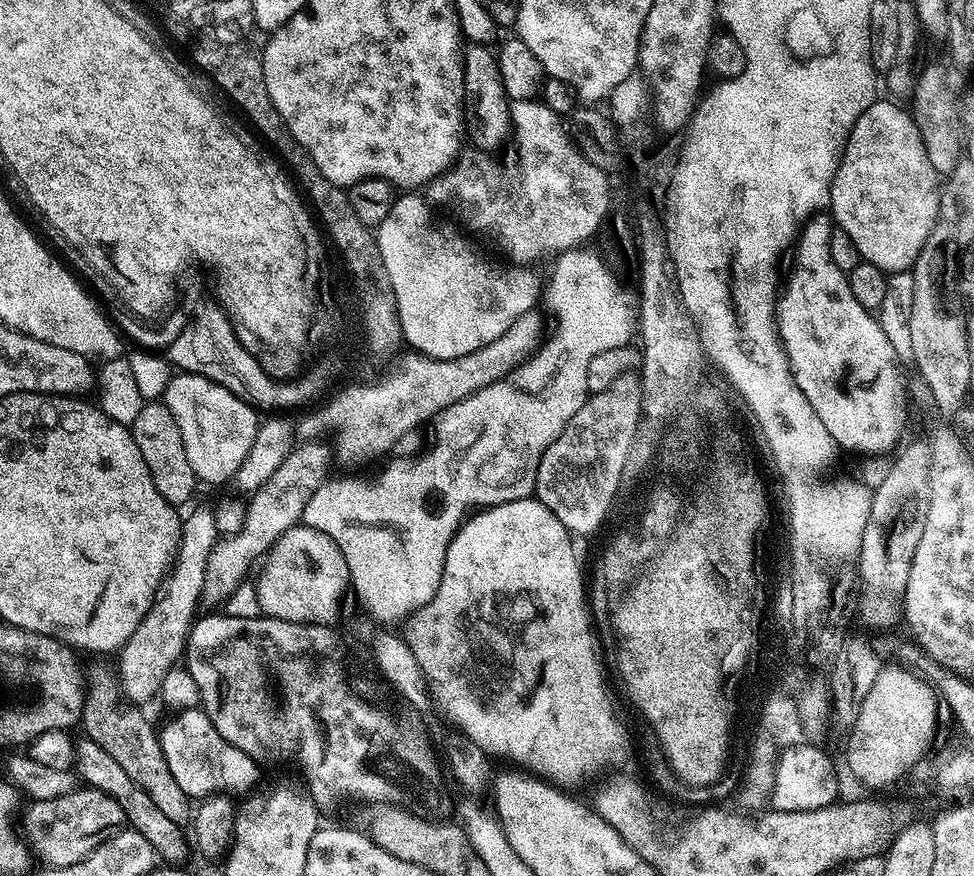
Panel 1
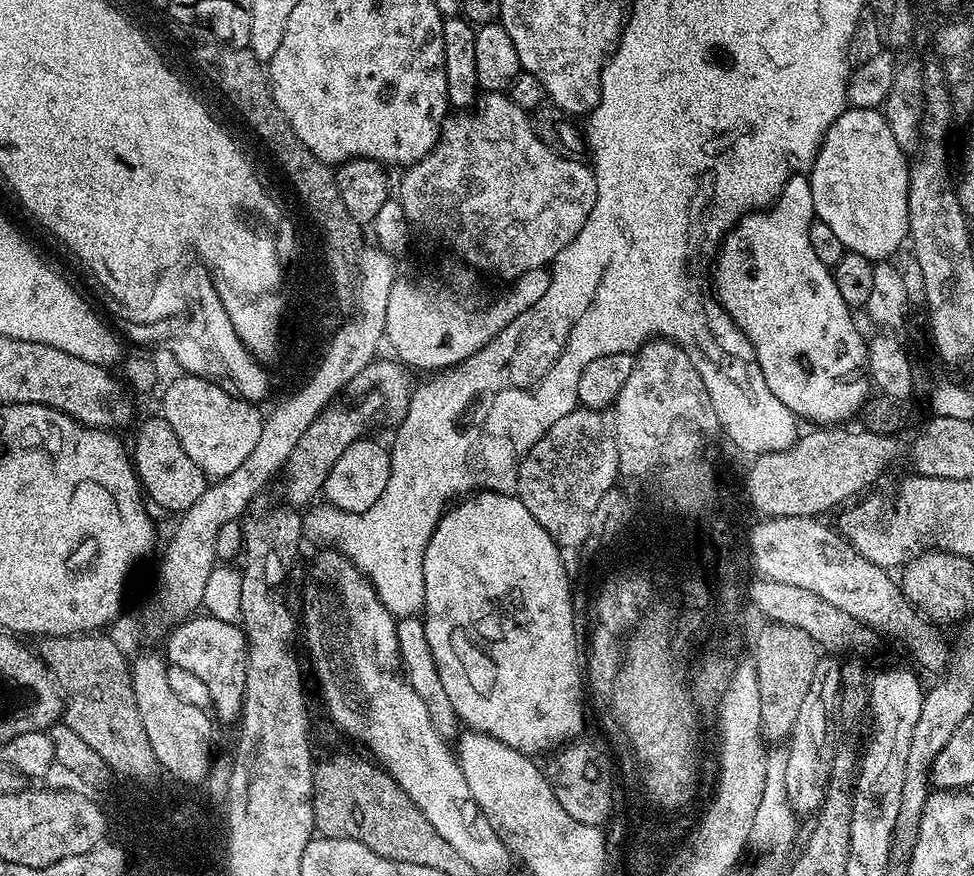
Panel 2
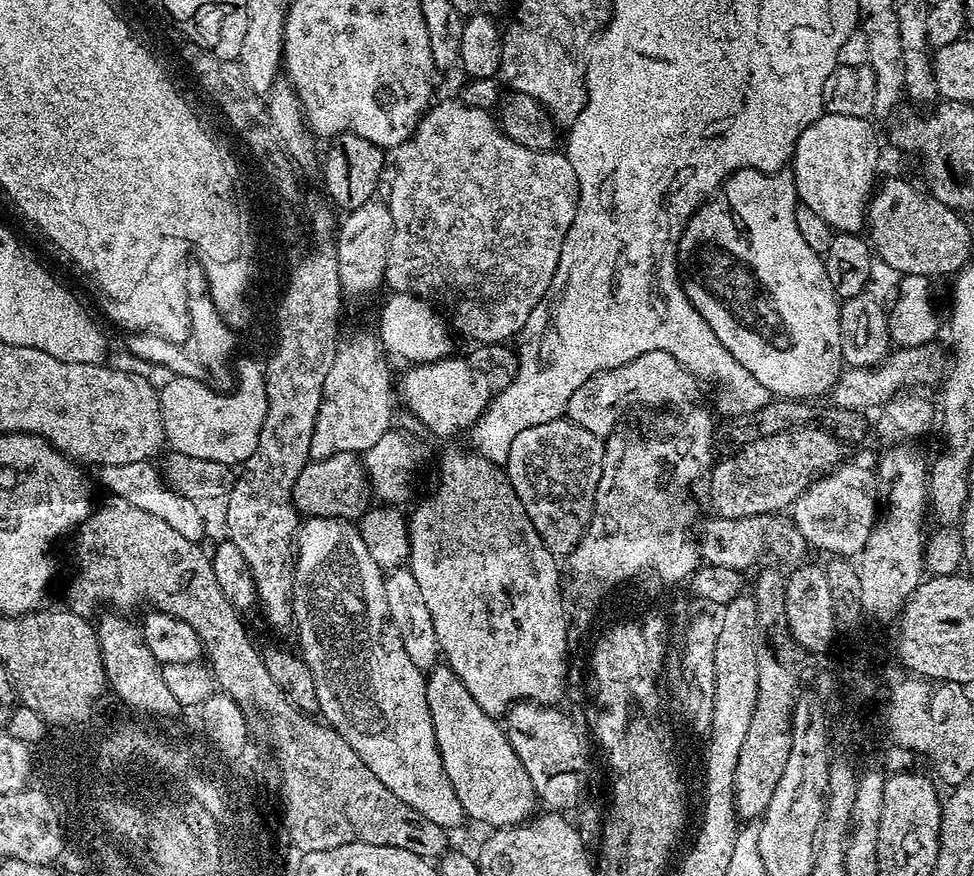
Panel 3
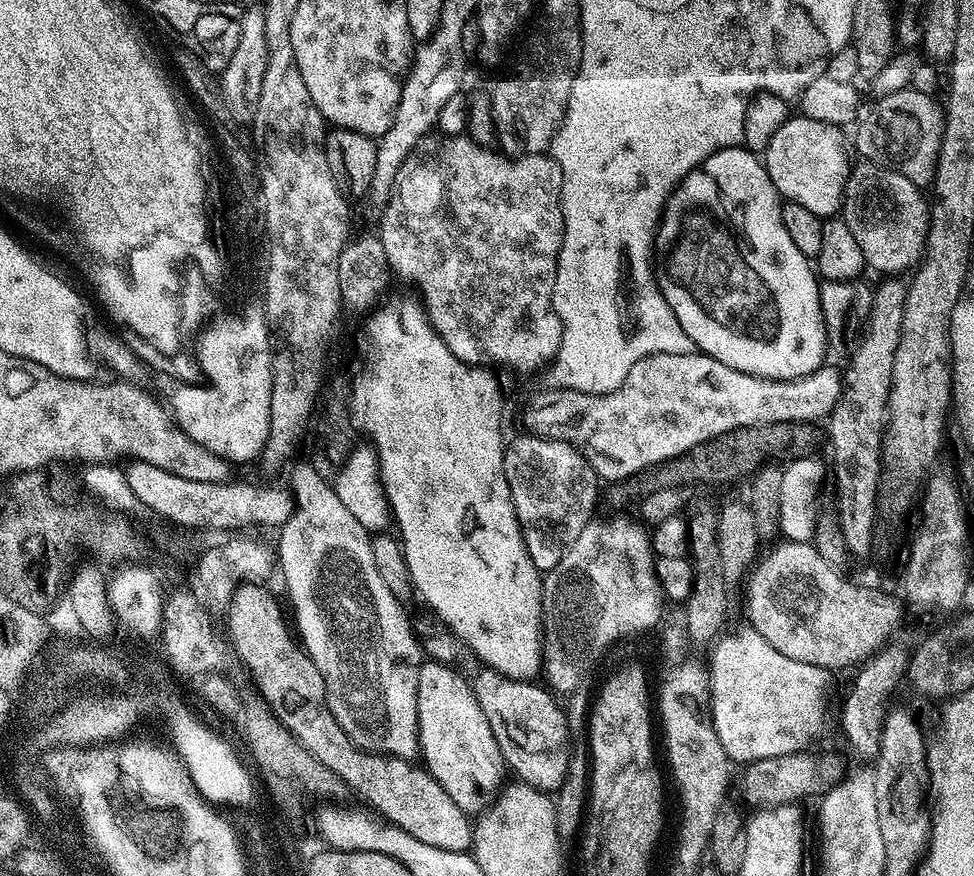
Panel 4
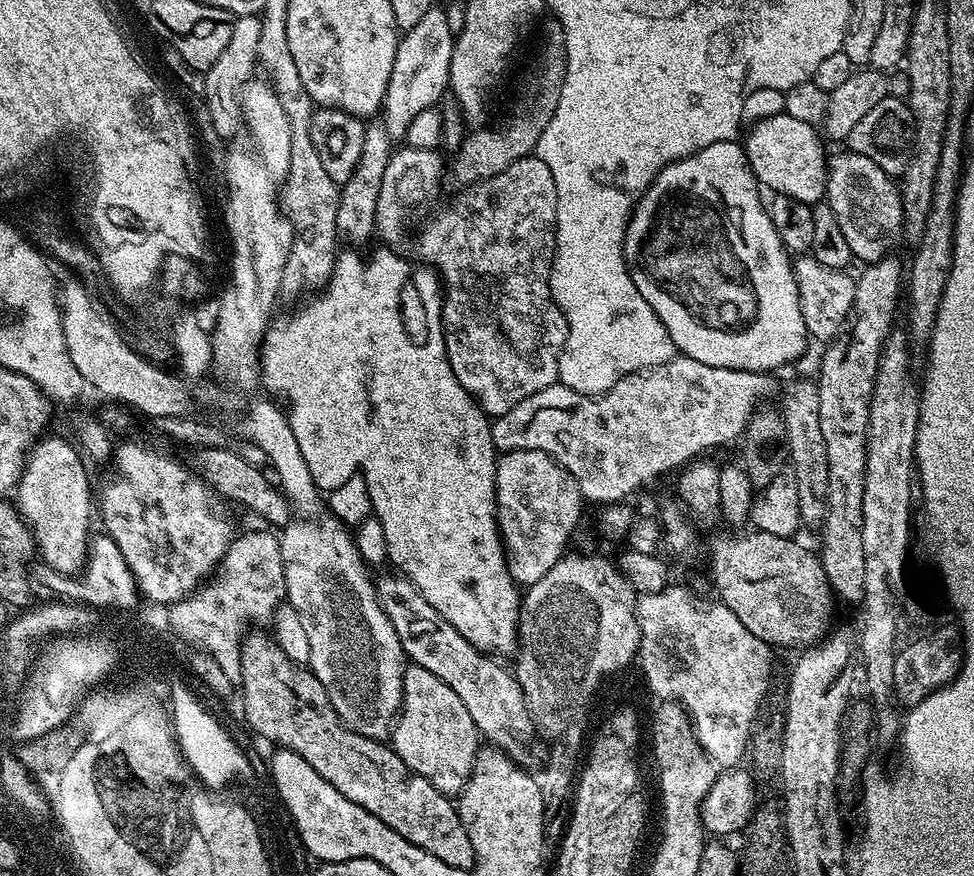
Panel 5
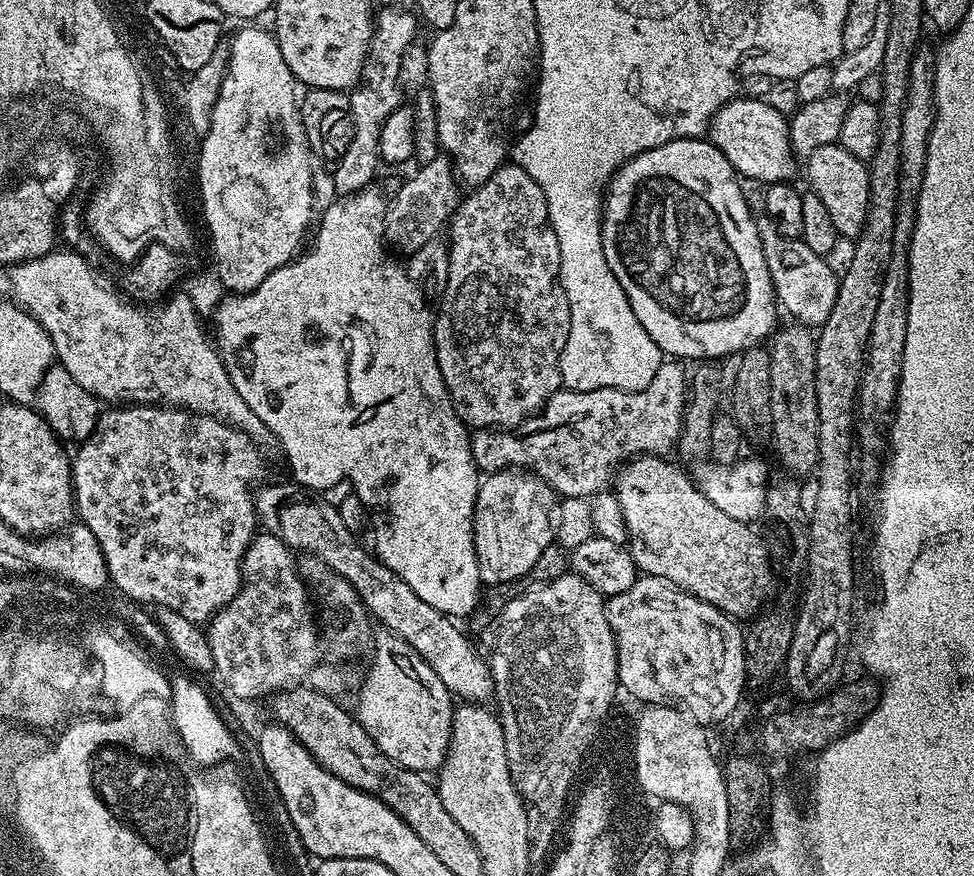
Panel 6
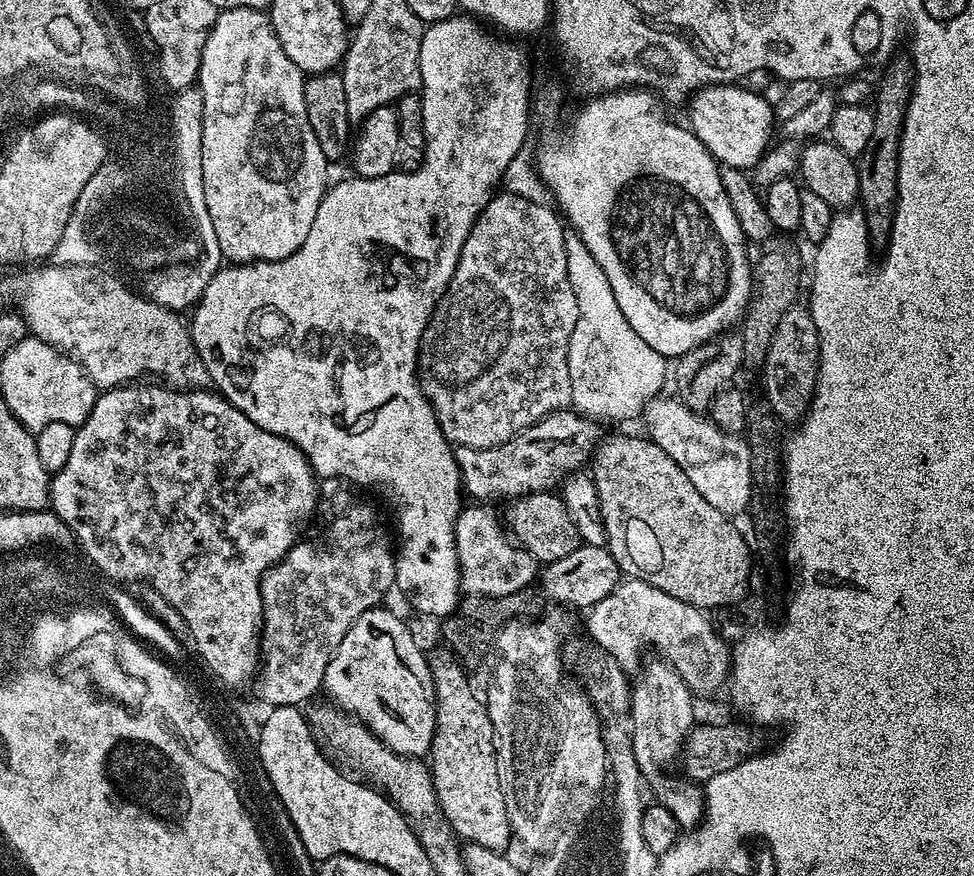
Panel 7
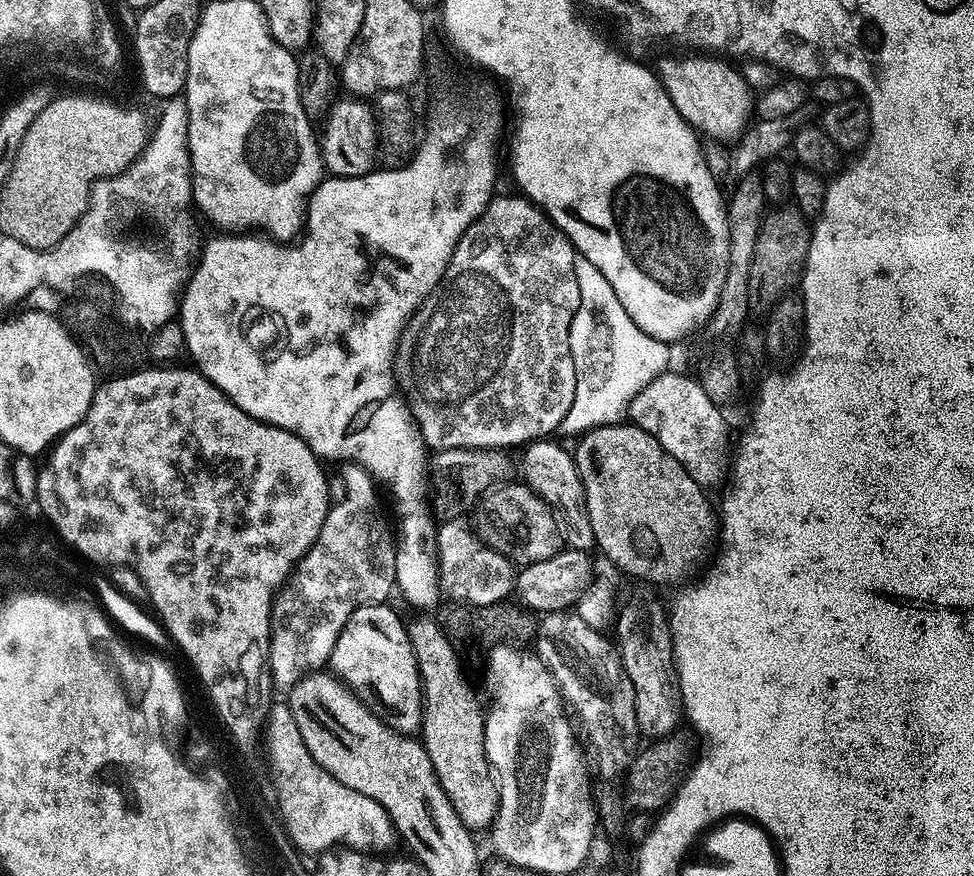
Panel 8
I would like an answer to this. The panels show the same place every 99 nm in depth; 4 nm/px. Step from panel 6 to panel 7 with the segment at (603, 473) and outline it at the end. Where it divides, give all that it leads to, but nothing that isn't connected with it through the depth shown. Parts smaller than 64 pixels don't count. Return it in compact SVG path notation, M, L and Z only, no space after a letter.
M561 410L543 416L514 439L493 448L457 447L456 464L460 468L463 491L476 499L473 501L496 502L492 500L500 500L503 496L517 498L547 493L555 489L591 461L601 439L599 430L592 423L589 417L581 416L575 410Z

